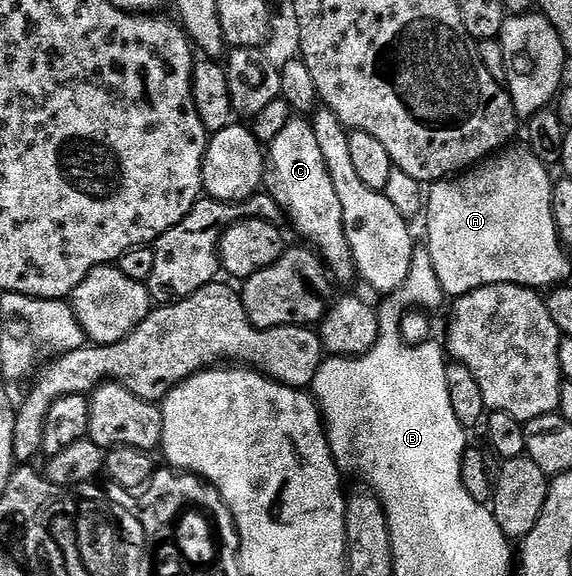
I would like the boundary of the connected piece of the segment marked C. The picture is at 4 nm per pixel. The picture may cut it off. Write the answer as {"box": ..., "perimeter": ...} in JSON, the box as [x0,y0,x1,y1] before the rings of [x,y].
{"box":[263,116,354,280],"perimeter":[[[294,116],[283,131],[268,142],[264,154],[263,189],[275,199],[275,203],[279,203],[282,214],[302,237],[298,238],[312,246],[317,256],[325,262],[332,280],[354,280],[353,256],[343,231],[343,209],[339,207],[339,195],[335,195],[335,183],[331,183],[331,175],[327,175],[327,163],[323,163],[323,151],[319,151],[312,124],[304,116]]]}

